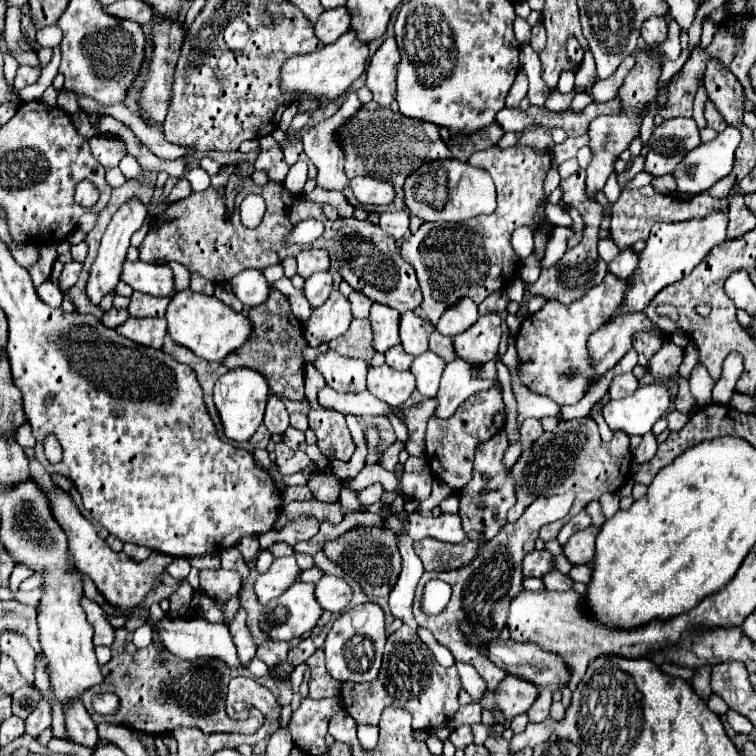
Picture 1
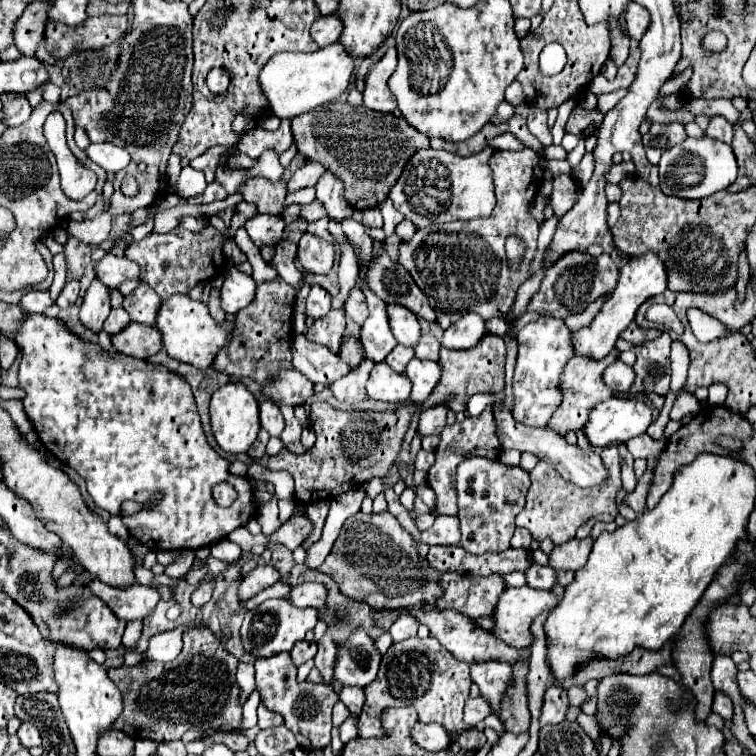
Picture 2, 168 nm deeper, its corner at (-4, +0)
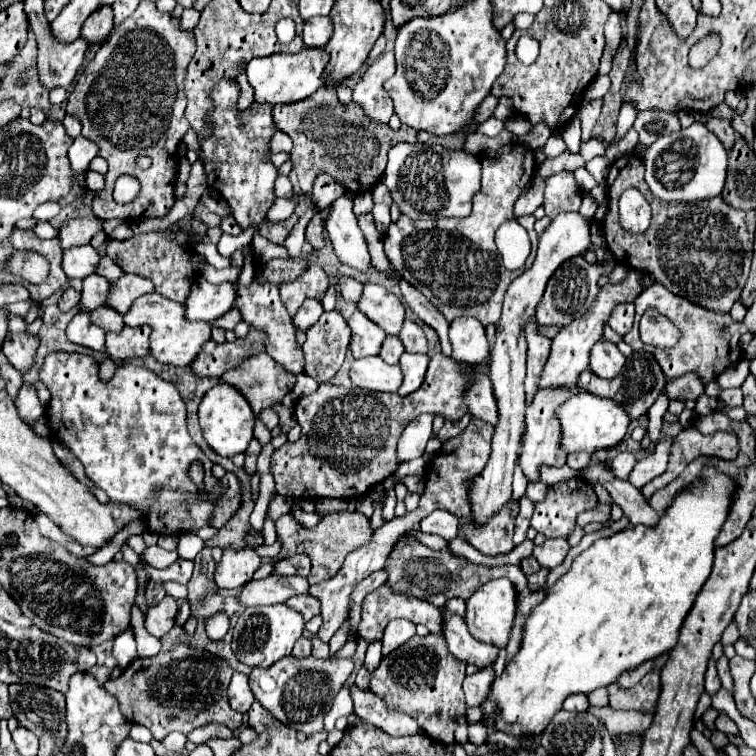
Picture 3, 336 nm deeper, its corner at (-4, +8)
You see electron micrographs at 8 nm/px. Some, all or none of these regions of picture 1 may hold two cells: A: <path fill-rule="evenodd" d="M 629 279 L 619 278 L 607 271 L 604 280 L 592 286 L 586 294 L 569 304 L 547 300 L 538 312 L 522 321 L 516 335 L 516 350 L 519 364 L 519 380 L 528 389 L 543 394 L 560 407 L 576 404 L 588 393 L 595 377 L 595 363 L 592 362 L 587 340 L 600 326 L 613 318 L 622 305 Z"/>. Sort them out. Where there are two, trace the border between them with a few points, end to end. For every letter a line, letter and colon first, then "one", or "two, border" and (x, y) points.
A: one

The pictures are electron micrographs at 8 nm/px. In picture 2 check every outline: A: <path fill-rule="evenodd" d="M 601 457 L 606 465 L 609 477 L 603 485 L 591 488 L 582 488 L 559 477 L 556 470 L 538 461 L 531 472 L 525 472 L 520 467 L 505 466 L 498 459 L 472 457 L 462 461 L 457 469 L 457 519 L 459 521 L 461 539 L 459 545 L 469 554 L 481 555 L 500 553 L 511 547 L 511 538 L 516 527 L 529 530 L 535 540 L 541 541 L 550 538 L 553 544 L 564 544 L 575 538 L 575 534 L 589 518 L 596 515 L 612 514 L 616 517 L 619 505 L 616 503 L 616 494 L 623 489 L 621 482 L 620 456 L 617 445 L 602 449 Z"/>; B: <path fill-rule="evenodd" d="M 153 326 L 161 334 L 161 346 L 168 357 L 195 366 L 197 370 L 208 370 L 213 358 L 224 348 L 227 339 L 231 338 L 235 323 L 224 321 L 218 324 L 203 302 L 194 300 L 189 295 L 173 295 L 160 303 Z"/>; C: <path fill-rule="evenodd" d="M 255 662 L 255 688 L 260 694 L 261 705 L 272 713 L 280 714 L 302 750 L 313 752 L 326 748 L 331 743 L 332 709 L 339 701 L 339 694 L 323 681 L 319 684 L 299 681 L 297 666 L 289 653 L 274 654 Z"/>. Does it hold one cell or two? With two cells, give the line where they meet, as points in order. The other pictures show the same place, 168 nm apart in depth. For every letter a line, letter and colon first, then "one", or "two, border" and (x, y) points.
A: two, border (529, 472), (530, 484), (526, 492), (525, 504), (514, 518), (514, 523), (517, 526)
B: one
C: one

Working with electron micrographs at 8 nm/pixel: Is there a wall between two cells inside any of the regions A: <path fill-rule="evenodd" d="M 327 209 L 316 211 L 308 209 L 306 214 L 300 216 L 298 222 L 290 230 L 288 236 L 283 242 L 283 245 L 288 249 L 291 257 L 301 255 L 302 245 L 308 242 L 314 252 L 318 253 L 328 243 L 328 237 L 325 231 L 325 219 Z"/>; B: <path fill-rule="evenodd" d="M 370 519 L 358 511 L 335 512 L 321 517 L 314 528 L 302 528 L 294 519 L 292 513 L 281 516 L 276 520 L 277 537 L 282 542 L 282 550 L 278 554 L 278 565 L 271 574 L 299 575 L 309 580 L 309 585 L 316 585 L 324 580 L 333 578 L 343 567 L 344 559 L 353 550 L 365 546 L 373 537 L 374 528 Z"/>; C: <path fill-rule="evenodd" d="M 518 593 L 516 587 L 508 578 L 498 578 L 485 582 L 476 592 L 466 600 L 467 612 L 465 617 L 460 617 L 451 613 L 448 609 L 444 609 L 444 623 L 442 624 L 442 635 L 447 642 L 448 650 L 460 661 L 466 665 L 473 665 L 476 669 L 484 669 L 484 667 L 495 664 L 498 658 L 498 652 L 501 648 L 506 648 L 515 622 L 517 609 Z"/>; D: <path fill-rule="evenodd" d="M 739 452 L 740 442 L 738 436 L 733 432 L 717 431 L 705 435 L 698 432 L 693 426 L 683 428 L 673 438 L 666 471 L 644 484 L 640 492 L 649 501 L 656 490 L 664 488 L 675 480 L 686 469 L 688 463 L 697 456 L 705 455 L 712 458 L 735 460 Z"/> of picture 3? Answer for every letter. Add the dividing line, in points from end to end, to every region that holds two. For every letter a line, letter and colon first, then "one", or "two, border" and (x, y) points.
A: two, border (316, 211), (305, 227), (305, 240)
B: two, border (279, 559), (298, 552), (305, 553), (310, 558), (308, 577)
C: two, border (464, 617), (464, 623), (467, 626), (468, 632), (473, 637), (491, 643), (499, 649)
D: one

